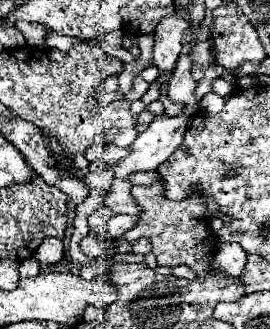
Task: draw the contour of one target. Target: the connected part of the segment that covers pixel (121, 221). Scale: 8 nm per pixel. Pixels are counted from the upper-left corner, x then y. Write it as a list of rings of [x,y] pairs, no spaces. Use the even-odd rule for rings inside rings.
[[[113,215],[111,221],[109,221],[109,235],[111,239],[117,239],[121,237],[125,231],[129,231],[133,225],[137,225],[137,217],[131,217],[131,215]]]

